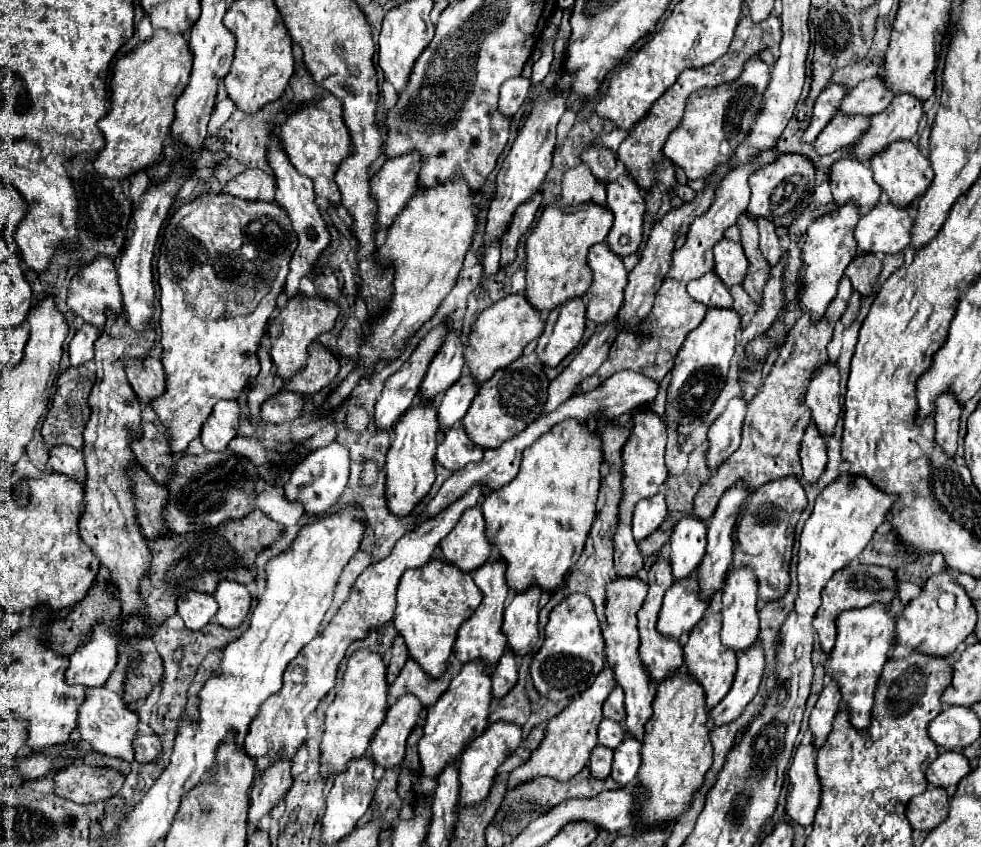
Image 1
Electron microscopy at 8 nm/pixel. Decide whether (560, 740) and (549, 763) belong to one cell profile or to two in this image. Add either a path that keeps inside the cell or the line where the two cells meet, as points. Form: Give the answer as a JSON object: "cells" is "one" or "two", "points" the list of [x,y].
{"cells":"one","points":[[555,764]]}

